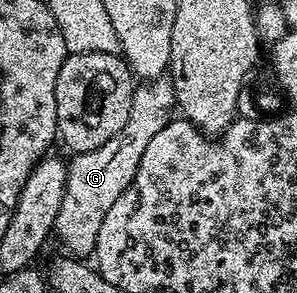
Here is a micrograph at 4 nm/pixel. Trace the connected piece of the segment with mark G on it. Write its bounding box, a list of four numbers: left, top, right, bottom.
[54,78,176,258]

